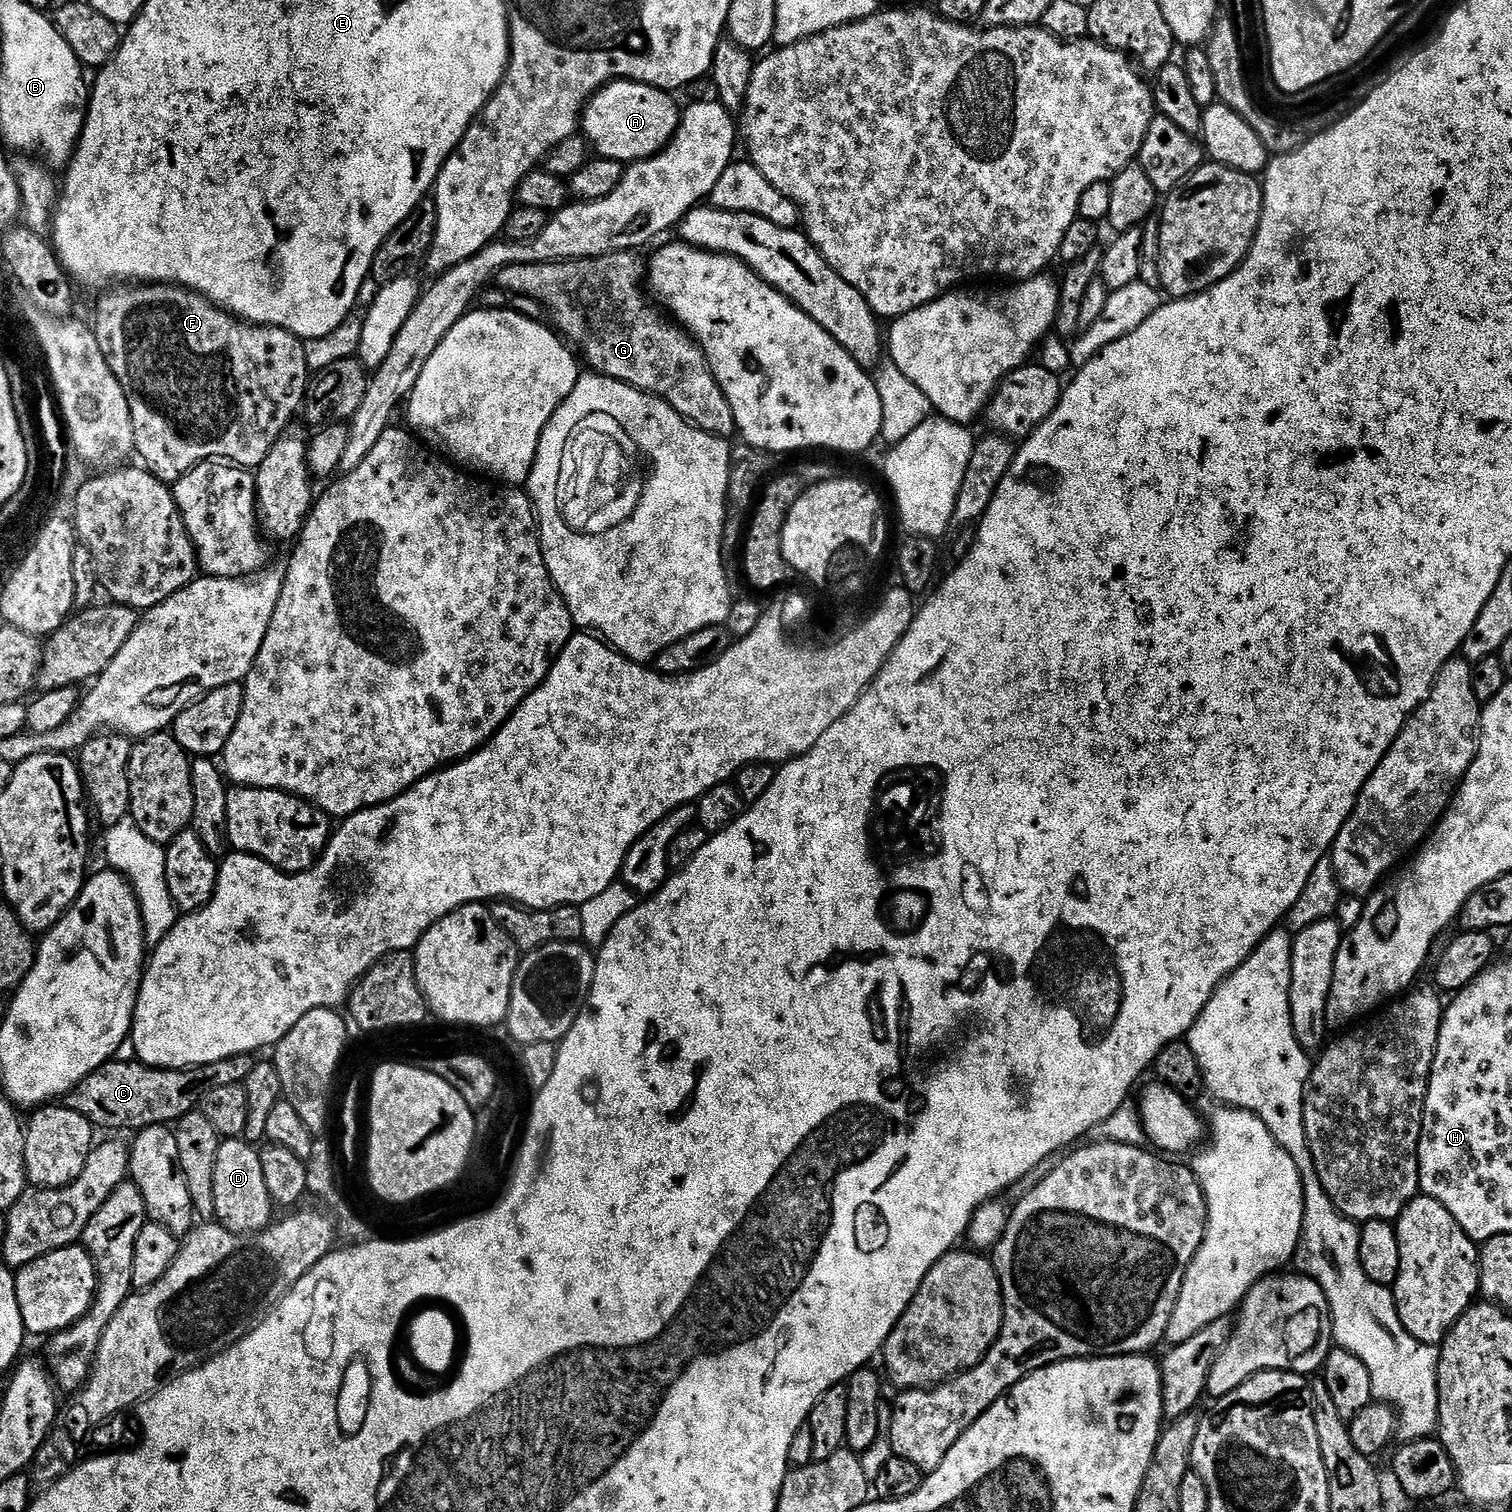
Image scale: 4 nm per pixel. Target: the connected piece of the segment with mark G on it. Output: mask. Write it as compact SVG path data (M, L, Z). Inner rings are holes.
M625 250L605 256L589 256L587 260L557 260L555 264L519 264L503 268L498 274L498 280L501 280L499 283L505 289L512 288L513 297L525 296L543 311L545 308L551 327L569 345L578 349L583 363L587 367L589 364L593 373L621 380L631 388L665 400L679 416L683 416L693 428L701 432L725 438L735 437L737 430L734 410L730 410L730 402L726 394L722 394L722 386L718 386L704 351L681 325L669 319L650 299L646 291L646 264L636 256L639 255L635 251Z

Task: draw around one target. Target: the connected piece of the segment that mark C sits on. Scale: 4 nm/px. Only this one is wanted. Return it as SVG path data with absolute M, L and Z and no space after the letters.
M251 1055L222 1058L222 1062L197 1064L194 1068L152 1068L139 1062L113 1059L94 1070L70 1093L70 1106L100 1128L149 1128L152 1124L171 1125L193 1110L210 1090L243 1084L254 1063Z

